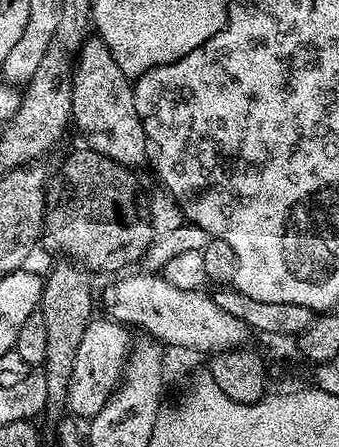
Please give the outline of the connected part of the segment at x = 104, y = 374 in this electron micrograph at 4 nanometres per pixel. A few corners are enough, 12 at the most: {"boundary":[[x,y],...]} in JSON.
{"boundary":[[93,318],[82,334],[68,412],[96,416],[124,379],[133,333]]}

